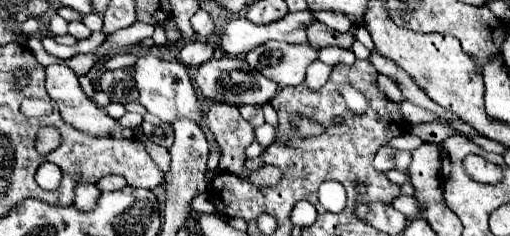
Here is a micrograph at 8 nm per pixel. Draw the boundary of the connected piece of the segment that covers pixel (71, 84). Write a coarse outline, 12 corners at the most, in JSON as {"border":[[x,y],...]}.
{"border":[[66,65],[46,67],[60,117],[90,137],[132,137],[82,91]]}

